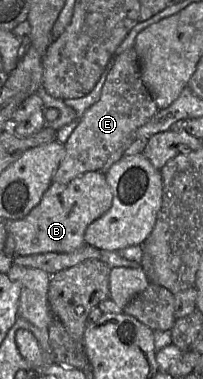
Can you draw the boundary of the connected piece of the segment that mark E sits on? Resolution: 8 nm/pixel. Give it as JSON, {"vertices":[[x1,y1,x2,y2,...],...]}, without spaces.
{"vertices":[[132,47,115,58,102,87,100,99,83,114,65,145,64,156,53,174,52,182,67,184,79,175,100,171,120,147,127,149,135,140,135,131,159,110,144,85,138,55]]}

